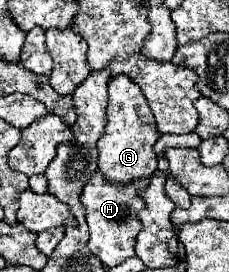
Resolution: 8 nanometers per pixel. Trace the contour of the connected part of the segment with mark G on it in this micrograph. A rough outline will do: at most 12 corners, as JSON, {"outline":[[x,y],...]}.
{"outline":[[108,82],[98,168],[118,184],[152,176],[160,138],[142,90]]}

